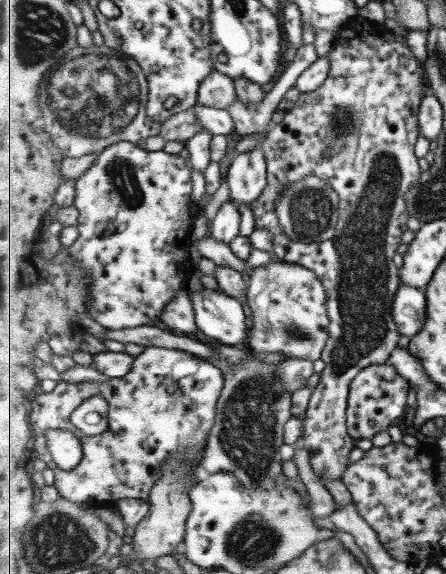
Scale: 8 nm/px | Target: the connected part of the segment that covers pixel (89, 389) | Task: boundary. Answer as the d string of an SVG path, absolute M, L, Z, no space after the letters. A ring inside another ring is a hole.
M147 346L145 347L143 354L139 354L135 356L134 368L131 369L129 374L126 374L125 377L121 378L113 378L110 377L109 380L105 382L82 382L82 383L72 383L69 381L61 380L56 387L48 392L43 393L40 392L37 394L30 403L31 405L31 423L35 432L34 443L33 443L33 452L35 454L36 460L40 465L46 465L48 468L52 469L55 476L54 486L57 488L57 491L61 494L63 498L69 500L73 503L85 503L92 508L111 508L121 500L124 499L143 499L143 501L149 502L149 498L151 497L151 491L154 490L155 483L157 480L163 476L163 466L165 466L165 462L169 460L174 454L186 454L188 458L196 458L200 452L204 452L204 449L207 446L207 439L210 437L211 429L214 428L216 423L216 414L218 409L218 400L219 397L222 396L223 387L226 385L226 374L213 362L207 360L205 358L201 358L198 355L191 354L190 351L179 350L179 349L171 349L171 348L163 348L159 346ZM95 395L103 395L110 404L110 425L109 430L103 432L103 434L89 436L85 434L80 428L77 428L72 424L71 415L85 400L87 400L90 396ZM48 430L68 430L72 432L81 440L81 444L83 444L83 458L82 461L78 464L77 468L74 468L72 471L64 471L62 468L57 466L55 462L54 456L48 447L48 438L46 432Z

